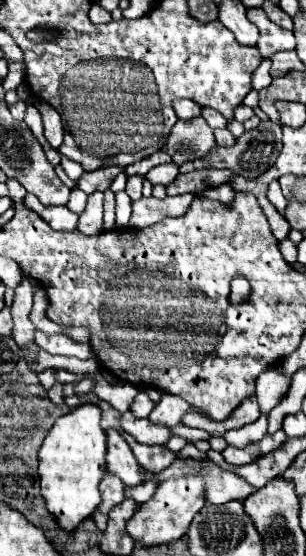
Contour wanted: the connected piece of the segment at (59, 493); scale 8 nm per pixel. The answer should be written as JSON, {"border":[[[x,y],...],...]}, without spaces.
{"border":[[[96,405],[76,407],[68,415],[56,419],[38,451],[38,479],[46,509],[64,531],[74,531],[98,509],[98,483],[104,477],[104,461],[106,437],[100,427],[100,409]]]}

